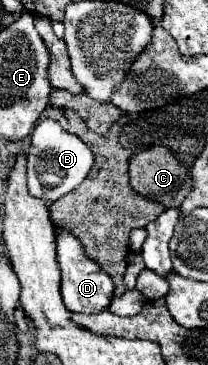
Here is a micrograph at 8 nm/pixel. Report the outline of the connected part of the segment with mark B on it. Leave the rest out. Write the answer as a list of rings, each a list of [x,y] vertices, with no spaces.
[[[44,119],[36,129],[32,131],[32,147],[28,153],[28,189],[30,195],[42,199],[46,205],[52,205],[58,201],[58,197],[72,191],[76,185],[80,185],[88,171],[92,169],[94,155],[90,147],[76,135],[66,133],[58,121]]]

